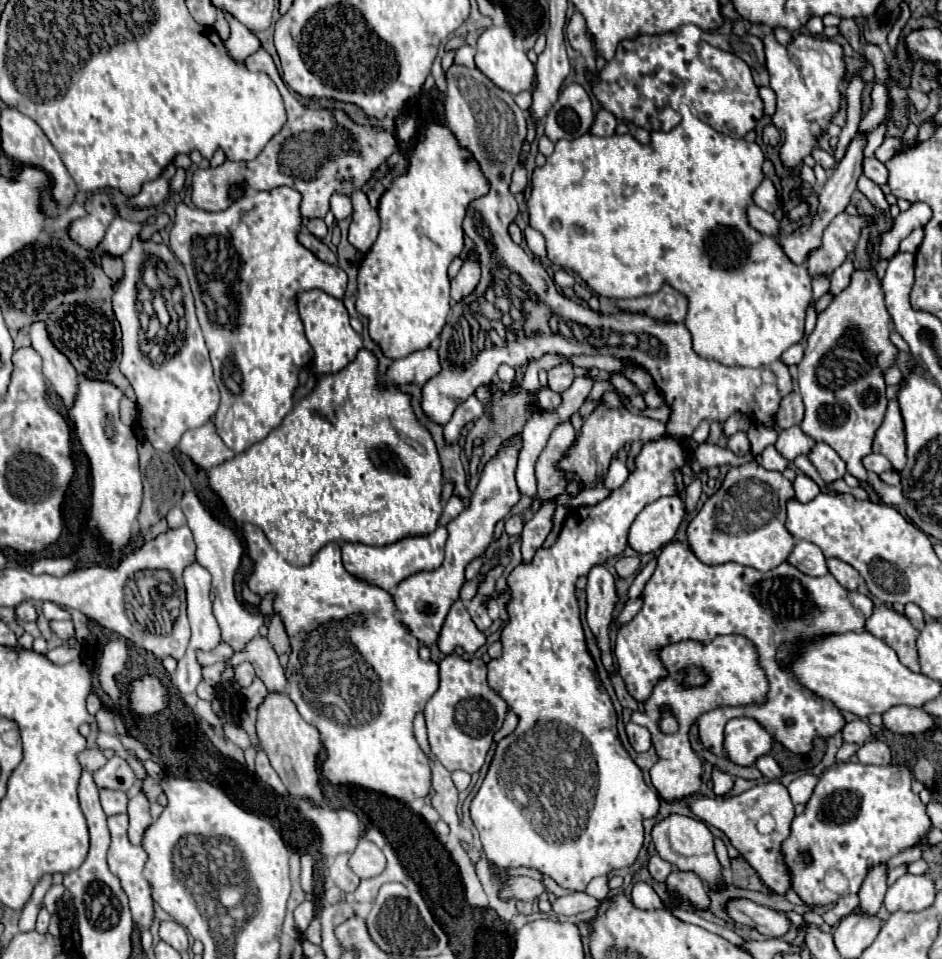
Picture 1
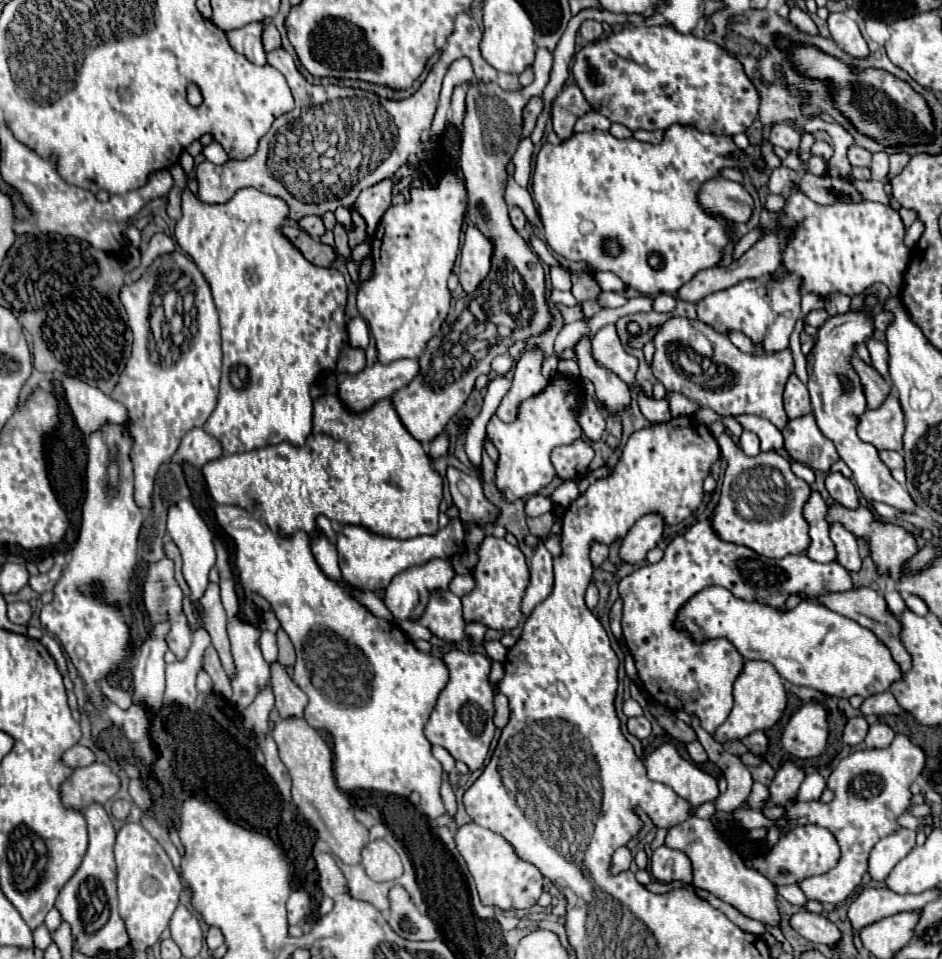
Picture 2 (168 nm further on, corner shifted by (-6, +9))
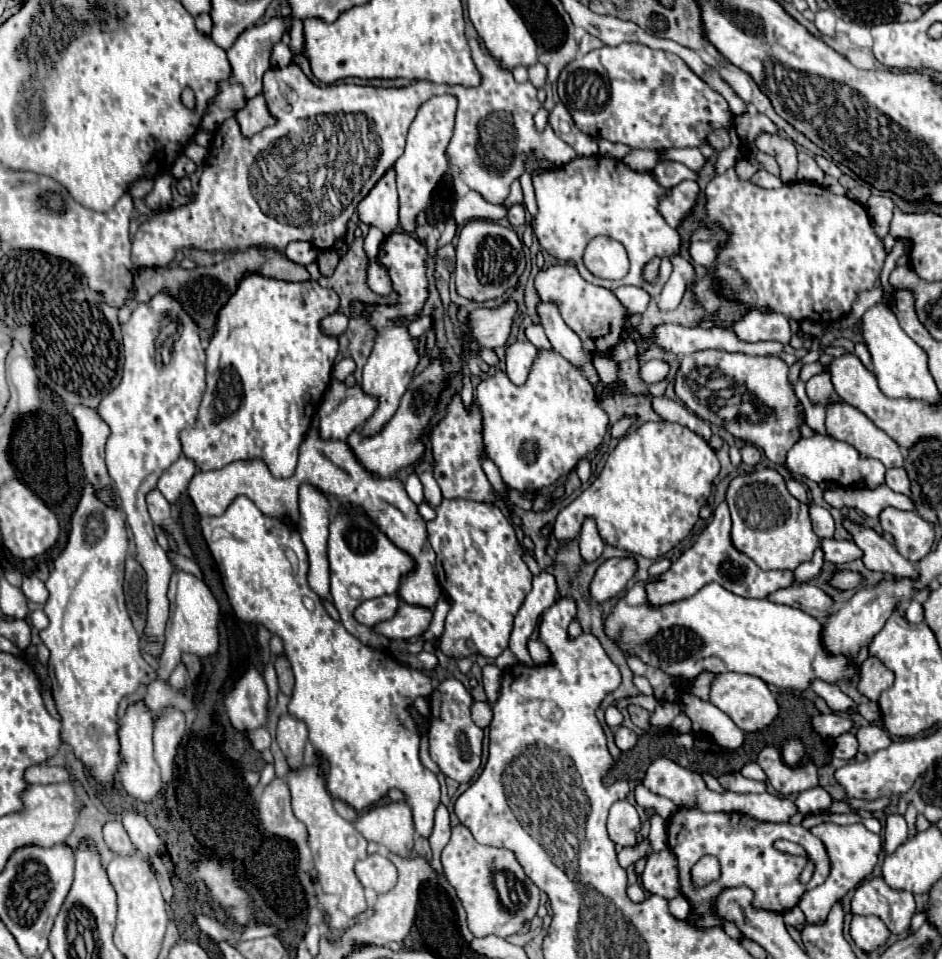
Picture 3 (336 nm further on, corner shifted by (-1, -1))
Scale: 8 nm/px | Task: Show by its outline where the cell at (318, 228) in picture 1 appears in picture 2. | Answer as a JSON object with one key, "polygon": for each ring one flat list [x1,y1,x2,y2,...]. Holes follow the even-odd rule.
{"polygon":[[306,215,306,217,302,217,298,223,300,223,300,227,302,227,308,235,312,235,312,237,320,237,320,235,324,235,324,231,326,231,326,227,324,227,324,223,322,223,322,217,318,217,318,215]]}

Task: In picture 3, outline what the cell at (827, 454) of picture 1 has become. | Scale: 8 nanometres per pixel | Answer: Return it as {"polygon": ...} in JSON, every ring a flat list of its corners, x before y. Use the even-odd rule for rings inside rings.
{"polygon":[[845,519,845,529,851,533,853,541,863,549,863,563,867,569,889,573,899,579,919,579,917,567,909,563,905,557,901,557,895,551,895,547,889,541,885,541,875,529,857,525,849,519]]}

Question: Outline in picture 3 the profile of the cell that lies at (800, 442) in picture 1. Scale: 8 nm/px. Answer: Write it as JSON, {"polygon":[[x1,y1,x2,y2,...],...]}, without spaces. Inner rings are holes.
{"polygon":[[819,433,809,439,799,439,787,453,785,465,793,475,799,473,801,477,811,479,815,483,829,481,841,487,867,487,867,489,877,489,879,485,885,483,885,465,881,461,863,457,849,443,843,443,831,437,823,437]]}

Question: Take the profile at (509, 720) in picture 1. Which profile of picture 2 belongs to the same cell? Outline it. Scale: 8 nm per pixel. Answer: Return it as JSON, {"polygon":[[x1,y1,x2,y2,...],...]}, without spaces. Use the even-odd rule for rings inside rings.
{"polygon":[[496,693,494,703,496,703,494,725,496,725,498,729,502,729,502,727,510,721,510,703,508,703,508,697,506,697,506,695,502,695,502,693]]}

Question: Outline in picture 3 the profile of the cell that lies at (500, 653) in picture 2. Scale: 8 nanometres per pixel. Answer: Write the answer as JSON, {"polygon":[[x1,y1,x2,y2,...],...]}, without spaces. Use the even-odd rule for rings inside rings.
{"polygon":[[495,665,483,667,483,689,485,689,489,703,497,701,499,687,501,687,501,671]]}

